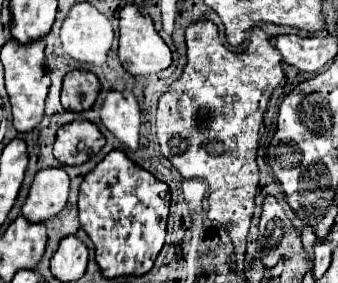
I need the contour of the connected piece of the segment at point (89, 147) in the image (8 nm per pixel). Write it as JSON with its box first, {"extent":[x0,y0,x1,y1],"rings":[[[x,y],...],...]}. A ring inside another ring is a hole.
{"extent":[53,118,105,166],"rings":[[[77,118],[77,120],[61,126],[61,130],[57,132],[53,156],[61,164],[79,166],[79,164],[87,162],[89,158],[93,158],[103,148],[103,144],[105,144],[105,136],[99,132],[99,128],[95,124],[91,124],[89,120]],[[79,142],[85,144],[83,152],[77,152]]]}

